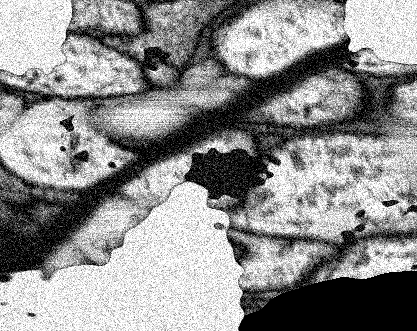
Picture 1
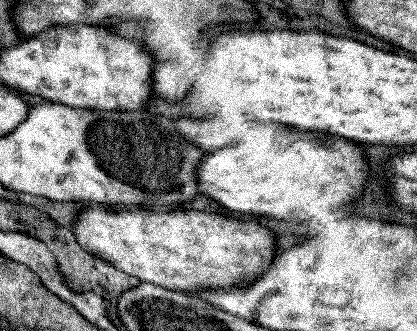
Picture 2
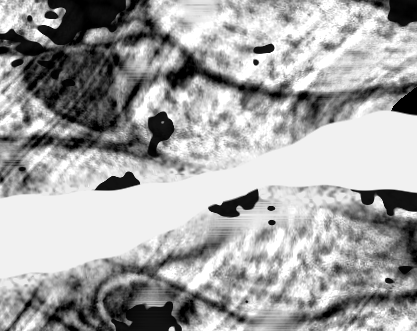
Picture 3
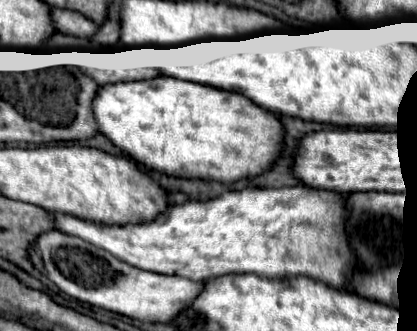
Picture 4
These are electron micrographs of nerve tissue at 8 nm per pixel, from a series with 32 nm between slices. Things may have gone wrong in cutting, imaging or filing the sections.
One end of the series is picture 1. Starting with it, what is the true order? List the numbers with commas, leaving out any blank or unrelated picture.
1, 2, 3, 4

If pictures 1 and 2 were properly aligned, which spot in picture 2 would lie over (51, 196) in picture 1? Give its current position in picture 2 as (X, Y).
(22, 198)

